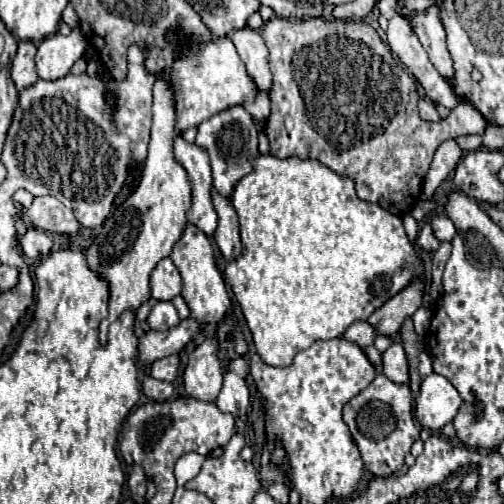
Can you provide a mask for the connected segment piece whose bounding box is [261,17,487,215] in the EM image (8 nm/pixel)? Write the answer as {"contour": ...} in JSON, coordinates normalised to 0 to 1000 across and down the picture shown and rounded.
{"contour":[[[542,34],[522,50],[518,73],[534,97],[534,133],[542,145],[534,177],[538,228],[526,244],[534,304],[554,315],[625,315],[669,347],[700,355],[716,399],[748,403],[784,427],[804,427],[831,395],[839,351],[855,327],[863,296],[879,280],[931,264],[958,268],[966,252],[962,232],[954,232],[954,224],[927,200],[915,200],[883,240],[839,240],[827,224],[823,157],[780,113],[776,97],[760,89],[748,62],[720,42],[637,34],[573,42]]]}

